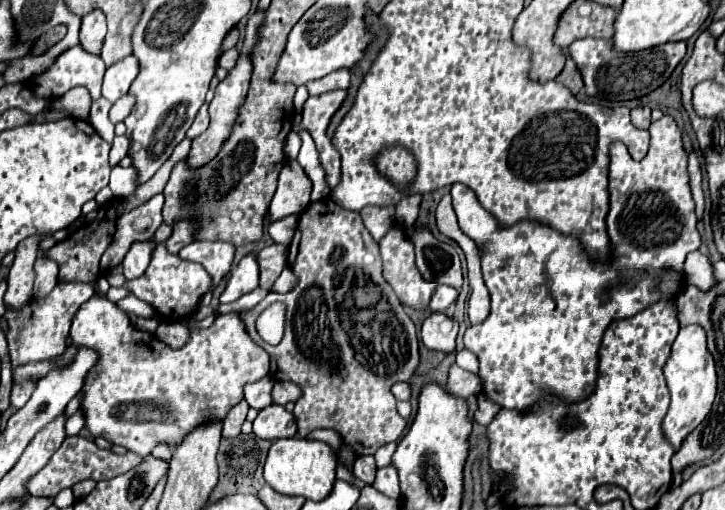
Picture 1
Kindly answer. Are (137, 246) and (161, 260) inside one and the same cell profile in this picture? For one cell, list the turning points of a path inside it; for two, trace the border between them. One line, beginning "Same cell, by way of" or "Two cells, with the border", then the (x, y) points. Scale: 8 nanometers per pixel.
Two cells, with the border (127, 280), (137, 279), (144, 274), (144, 271), (146, 271), (150, 264), (157, 242)

